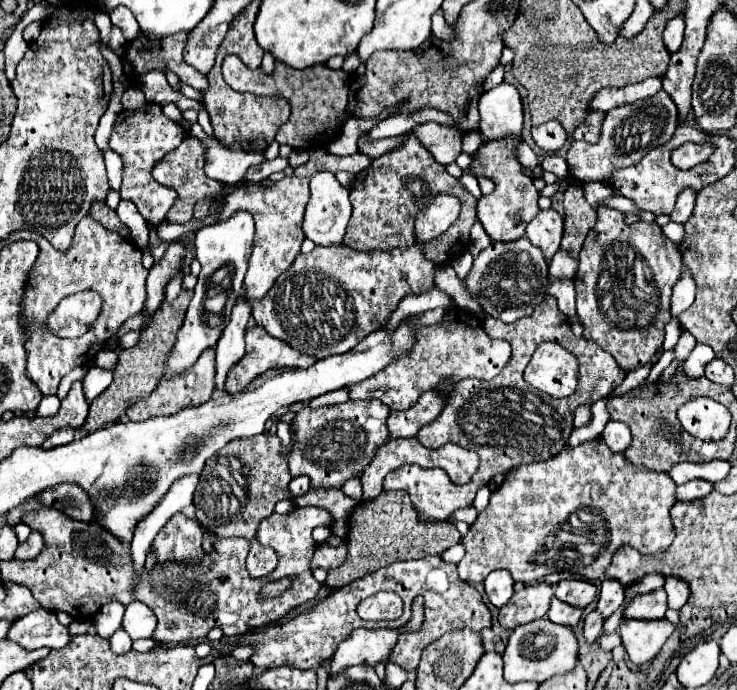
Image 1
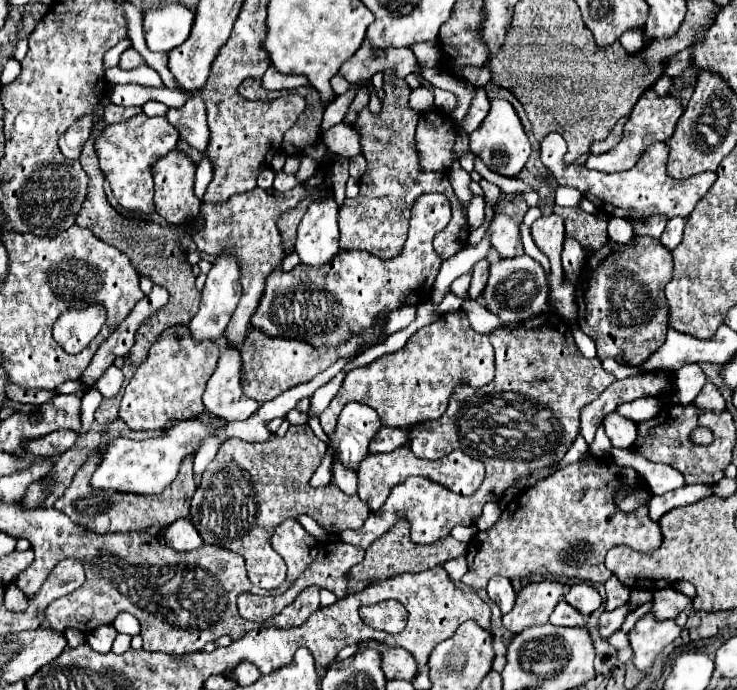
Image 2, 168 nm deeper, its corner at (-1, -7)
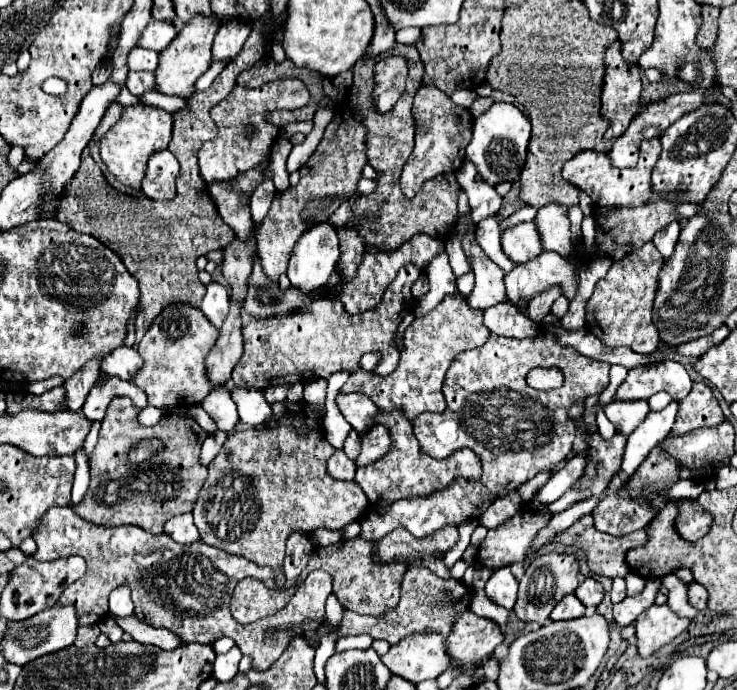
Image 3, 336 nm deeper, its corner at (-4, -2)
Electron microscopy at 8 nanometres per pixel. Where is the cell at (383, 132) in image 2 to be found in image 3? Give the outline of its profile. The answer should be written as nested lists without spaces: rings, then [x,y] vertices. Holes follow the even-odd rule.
[[[395,44],[395,48],[387,50],[385,54],[399,54],[407,58],[409,66],[409,76],[407,76],[407,88],[399,102],[387,112],[379,114],[375,108],[373,100],[373,90],[375,90],[375,76],[373,76],[373,60],[363,60],[353,66],[353,88],[349,90],[349,108],[353,112],[353,118],[359,120],[367,128],[367,158],[369,164],[377,170],[377,188],[373,194],[359,196],[353,200],[353,216],[345,226],[351,226],[357,230],[359,238],[373,250],[377,252],[393,252],[397,250],[403,242],[407,242],[413,234],[425,232],[433,234],[435,238],[451,238],[453,236],[453,226],[457,222],[459,210],[457,210],[457,196],[461,186],[455,180],[455,174],[439,174],[433,180],[427,180],[423,188],[415,194],[415,198],[407,198],[401,188],[399,188],[399,176],[401,170],[413,150],[413,136],[415,136],[415,120],[411,114],[413,98],[417,90],[423,84],[423,62],[419,58],[419,52],[415,46],[405,46],[405,44]]]

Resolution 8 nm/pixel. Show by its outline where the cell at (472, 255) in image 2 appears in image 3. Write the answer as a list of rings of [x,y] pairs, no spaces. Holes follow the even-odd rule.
[[[525,206],[525,208],[517,210],[515,214],[507,216],[505,220],[501,220],[499,226],[505,230],[505,228],[511,228],[511,226],[515,226],[515,224],[519,224],[519,222],[529,222],[529,220],[533,220],[535,214],[537,214],[537,208],[533,208],[533,206]]]

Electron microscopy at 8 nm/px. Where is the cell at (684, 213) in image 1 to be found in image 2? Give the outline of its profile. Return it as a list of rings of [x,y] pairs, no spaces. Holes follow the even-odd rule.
[[[672,217],[658,241],[668,251],[674,251],[674,247],[678,247],[678,243],[682,241],[682,231],[684,231],[684,219],[682,217]]]

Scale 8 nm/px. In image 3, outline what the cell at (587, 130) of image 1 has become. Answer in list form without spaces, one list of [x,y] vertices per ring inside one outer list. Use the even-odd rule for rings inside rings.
[[[615,42],[609,48],[609,52],[605,52],[605,66],[607,66],[607,74],[605,74],[605,86],[603,86],[601,114],[605,114],[611,122],[611,126],[605,132],[605,140],[615,140],[617,136],[621,136],[629,128],[629,122],[639,112],[639,106],[641,106],[639,104],[639,100],[641,100],[641,76],[639,76],[637,64],[627,64],[623,60],[621,42]]]

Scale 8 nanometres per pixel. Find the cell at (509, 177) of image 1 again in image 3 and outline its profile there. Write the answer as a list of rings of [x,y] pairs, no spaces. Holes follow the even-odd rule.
[[[523,222],[505,230],[501,234],[501,246],[503,246],[503,252],[509,256],[509,260],[513,260],[515,264],[529,262],[531,258],[543,252],[539,234],[533,222]]]

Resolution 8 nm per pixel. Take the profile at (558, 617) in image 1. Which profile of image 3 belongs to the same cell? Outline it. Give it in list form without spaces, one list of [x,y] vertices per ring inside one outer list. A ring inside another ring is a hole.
[[[567,594],[551,612],[551,620],[573,620],[585,614],[585,606],[577,600],[575,594]]]

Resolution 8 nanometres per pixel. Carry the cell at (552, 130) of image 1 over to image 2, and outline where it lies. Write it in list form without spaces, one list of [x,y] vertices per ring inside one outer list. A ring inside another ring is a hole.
[[[550,133],[540,143],[540,159],[544,167],[554,175],[558,185],[576,187],[586,199],[590,199],[598,211],[604,211],[606,215],[624,217],[624,219],[640,219],[654,213],[666,215],[666,217],[688,217],[692,213],[692,207],[706,195],[706,191],[716,181],[716,173],[700,173],[694,177],[688,177],[684,181],[676,181],[666,175],[666,161],[668,161],[668,147],[666,143],[654,143],[654,147],[646,147],[642,153],[642,159],[630,169],[622,173],[600,173],[592,171],[580,163],[564,163],[564,155],[567,152],[567,144],[558,133]]]

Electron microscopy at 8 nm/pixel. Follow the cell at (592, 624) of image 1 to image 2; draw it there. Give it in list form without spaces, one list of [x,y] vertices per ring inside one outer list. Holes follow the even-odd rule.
[[[622,605],[622,607],[614,609],[614,611],[604,611],[602,617],[600,617],[600,635],[602,635],[604,639],[608,639],[614,631],[618,631],[618,629],[622,627],[626,615],[628,615],[630,611],[634,611],[634,609],[636,609],[636,607]]]

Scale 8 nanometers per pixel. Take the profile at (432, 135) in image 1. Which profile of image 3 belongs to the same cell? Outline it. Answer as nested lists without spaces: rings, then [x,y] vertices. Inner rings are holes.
[[[431,84],[421,86],[419,92],[415,94],[413,116],[415,116],[415,148],[401,172],[401,190],[407,198],[413,198],[417,194],[421,182],[435,178],[437,174],[451,172],[455,162],[457,168],[461,168],[473,126],[471,112],[461,106],[455,106],[447,94],[443,94],[437,86]]]

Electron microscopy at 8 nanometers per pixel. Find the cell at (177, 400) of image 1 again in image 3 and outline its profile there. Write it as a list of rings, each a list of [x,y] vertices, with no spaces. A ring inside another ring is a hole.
[[[187,304],[167,306],[149,326],[141,344],[139,356],[143,358],[143,368],[135,372],[131,384],[147,394],[149,406],[155,408],[179,408],[201,404],[205,394],[211,390],[211,380],[207,376],[205,358],[211,352],[219,330],[201,314],[201,310]]]

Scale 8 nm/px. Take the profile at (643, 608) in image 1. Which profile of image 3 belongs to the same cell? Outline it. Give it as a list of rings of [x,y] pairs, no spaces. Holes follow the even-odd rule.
[[[691,582],[687,596],[689,596],[689,604],[691,604],[693,608],[697,608],[697,610],[703,610],[703,608],[705,608],[705,604],[707,604],[707,592],[703,590],[701,584]]]

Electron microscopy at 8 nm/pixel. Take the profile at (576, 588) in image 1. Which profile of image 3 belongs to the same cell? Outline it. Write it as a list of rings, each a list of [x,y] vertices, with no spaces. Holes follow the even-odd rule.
[[[585,578],[577,590],[575,590],[575,596],[587,606],[587,608],[595,608],[601,604],[603,600],[603,586],[595,580],[595,578]]]

